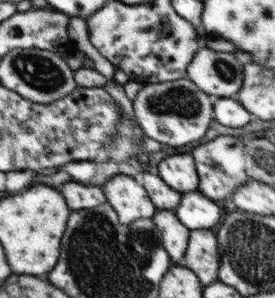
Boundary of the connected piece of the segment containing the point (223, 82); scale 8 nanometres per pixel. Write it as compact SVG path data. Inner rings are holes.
M201 37L187 73L190 81L207 95L231 98L243 87L243 69L245 65L233 54L207 47L205 37Z

